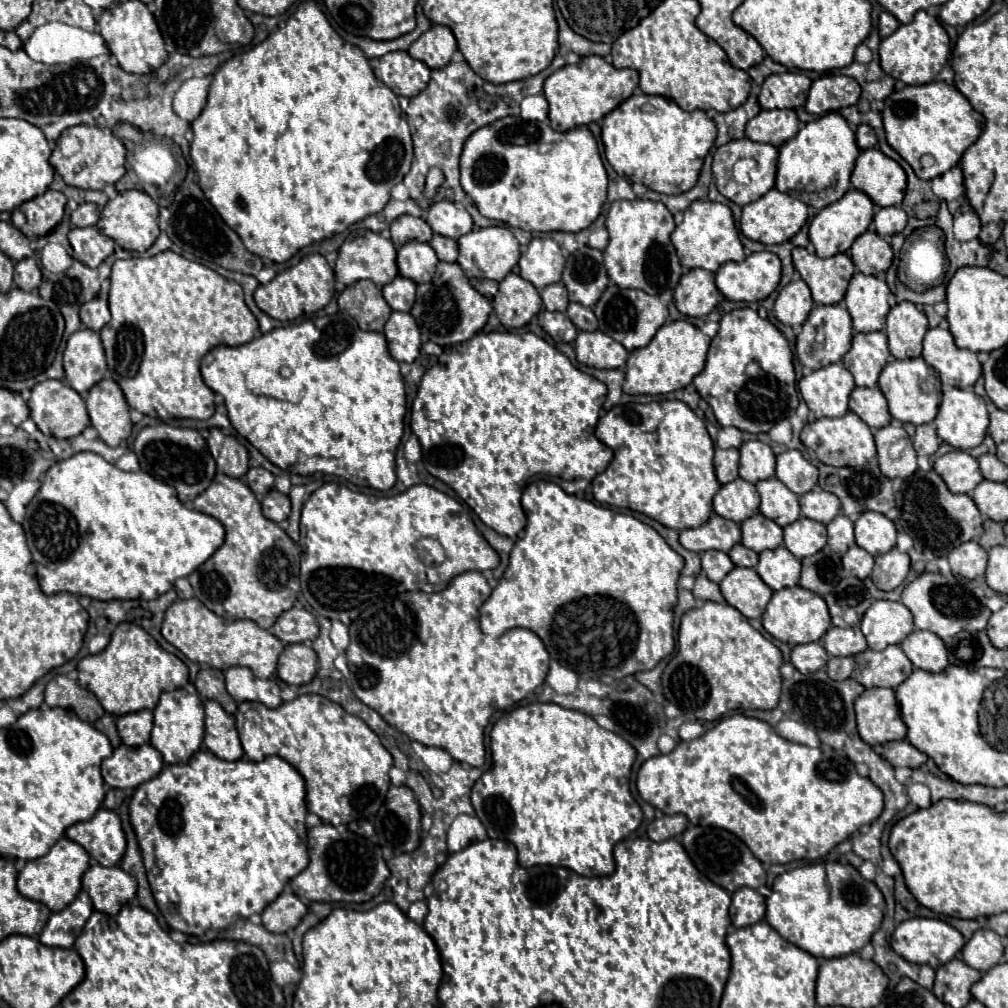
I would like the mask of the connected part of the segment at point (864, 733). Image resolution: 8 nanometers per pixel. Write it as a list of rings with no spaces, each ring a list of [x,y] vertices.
[[[892,688],[864,690],[854,704],[858,734],[874,746],[890,740],[902,740],[906,736],[906,724],[900,718],[898,702]]]

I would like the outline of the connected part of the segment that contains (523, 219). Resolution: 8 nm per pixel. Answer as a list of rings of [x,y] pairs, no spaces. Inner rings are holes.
[[[520,116],[496,120],[466,140],[460,156],[460,182],[482,216],[528,232],[580,232],[588,228],[598,218],[608,188],[608,176],[596,140],[586,126],[554,132],[546,122],[528,122]]]

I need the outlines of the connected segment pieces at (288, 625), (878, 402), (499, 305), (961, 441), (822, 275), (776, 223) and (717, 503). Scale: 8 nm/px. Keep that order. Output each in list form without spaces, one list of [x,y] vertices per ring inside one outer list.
[[[290,608],[274,623],[272,634],[284,644],[294,644],[302,640],[314,640],[318,636],[316,618],[304,608]]]
[[[854,388],[850,394],[850,410],[876,430],[892,420],[886,398],[878,388]]]
[[[508,274],[500,282],[500,290],[494,296],[492,306],[504,326],[522,328],[540,312],[542,300],[528,280],[518,274]]]
[[[944,388],[934,424],[946,444],[960,450],[976,448],[982,444],[988,430],[988,410],[978,394],[960,388]]]
[[[794,248],[792,262],[802,280],[808,284],[816,304],[838,304],[844,298],[854,274],[854,264],[846,254],[818,258],[806,248]]]
[[[772,188],[762,198],[754,200],[742,208],[740,230],[750,240],[756,240],[762,244],[782,244],[782,242],[790,240],[802,228],[802,224],[806,220],[808,220],[808,206],[802,200],[796,200],[794,196]]]
[[[736,478],[734,482],[720,486],[718,494],[714,496],[714,512],[736,524],[754,516],[758,512],[758,506],[760,506],[760,496],[754,484],[742,478]]]

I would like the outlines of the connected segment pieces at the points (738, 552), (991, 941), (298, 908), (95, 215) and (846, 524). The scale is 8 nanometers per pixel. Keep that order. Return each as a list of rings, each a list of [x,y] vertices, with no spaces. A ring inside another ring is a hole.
[[[736,544],[730,552],[728,552],[730,560],[734,562],[734,566],[746,566],[746,568],[754,568],[758,562],[758,554],[754,550],[744,548],[742,544]]]
[[[980,928],[964,944],[962,960],[980,972],[986,972],[1002,960],[1002,952],[1004,946],[1000,942],[1000,936],[990,928]]]
[[[286,888],[274,902],[270,902],[262,912],[262,924],[270,932],[284,934],[286,930],[294,928],[302,916],[306,914],[306,904]]]
[[[84,202],[72,212],[74,226],[94,226],[98,222],[98,218],[100,218],[100,206],[96,206],[92,202]]]
[[[838,514],[826,528],[828,528],[828,546],[834,552],[844,554],[854,544],[854,524],[844,514]]]

